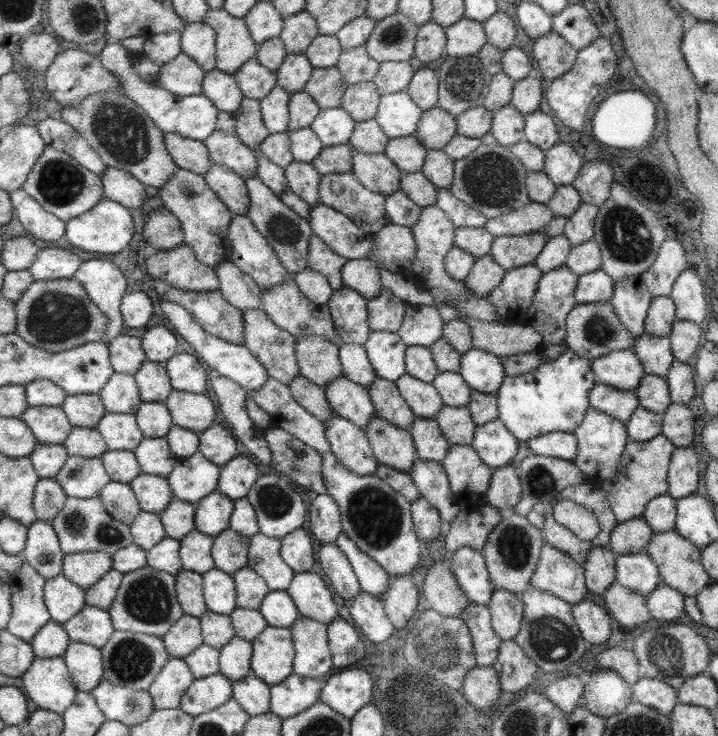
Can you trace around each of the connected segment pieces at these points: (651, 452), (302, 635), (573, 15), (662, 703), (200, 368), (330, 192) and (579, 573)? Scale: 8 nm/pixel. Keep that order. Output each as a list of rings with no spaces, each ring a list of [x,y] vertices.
[[[661,434],[646,441],[628,439],[618,458],[618,474],[607,487],[603,487],[606,501],[617,523],[640,517],[649,500],[667,492],[666,470],[674,447]]]
[[[300,616],[290,628],[294,637],[296,657],[294,672],[317,679],[333,670],[328,624]]]
[[[570,4],[555,14],[551,30],[562,35],[577,51],[589,46],[598,37],[596,25],[579,4]]]
[[[640,677],[631,685],[631,690],[633,700],[659,714],[668,715],[677,703],[675,689],[654,678]]]
[[[187,352],[175,354],[165,366],[175,390],[206,394],[207,373],[210,370],[205,370],[205,365],[201,364],[193,354]]]
[[[353,172],[322,175],[320,197],[323,204],[342,211],[371,235],[378,233],[384,226],[392,223],[386,211],[387,196],[363,186],[363,183],[359,182]]]
[[[542,546],[540,558],[529,584],[557,595],[572,606],[586,593],[584,569],[570,555],[553,546]]]

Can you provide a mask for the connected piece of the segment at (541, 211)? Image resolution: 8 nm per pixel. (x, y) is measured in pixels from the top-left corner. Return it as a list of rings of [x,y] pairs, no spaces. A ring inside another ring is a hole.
[[[530,201],[521,209],[491,218],[485,228],[496,237],[535,233],[545,228],[555,214],[544,204]]]

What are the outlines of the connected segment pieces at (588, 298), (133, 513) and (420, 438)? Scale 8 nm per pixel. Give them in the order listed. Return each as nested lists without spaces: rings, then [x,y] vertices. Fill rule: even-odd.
[[[601,269],[578,275],[574,299],[577,304],[608,302],[613,291],[613,281]]]
[[[111,481],[102,490],[100,497],[106,509],[116,519],[129,525],[133,524],[138,514],[143,511],[133,487],[127,483]]]
[[[417,417],[410,429],[414,435],[414,443],[418,450],[418,458],[442,463],[450,453],[452,444],[443,434],[442,428],[435,418]]]

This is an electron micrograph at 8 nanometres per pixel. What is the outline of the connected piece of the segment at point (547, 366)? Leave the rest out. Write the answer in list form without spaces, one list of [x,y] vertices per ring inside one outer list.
[[[566,349],[557,359],[543,363],[530,373],[517,376],[506,375],[503,386],[498,390],[499,419],[505,424],[515,438],[529,441],[542,434],[555,431],[571,433],[578,429],[588,406],[589,389],[598,382],[597,377],[591,372],[590,360],[579,358],[575,352]]]

